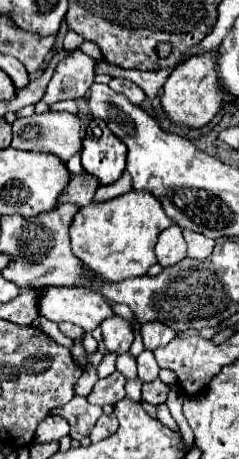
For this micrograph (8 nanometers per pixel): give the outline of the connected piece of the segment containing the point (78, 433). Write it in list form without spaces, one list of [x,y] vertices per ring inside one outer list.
[[[74,397],[70,403],[64,407],[52,409],[52,415],[62,415],[70,423],[70,437],[72,439],[84,439],[90,435],[94,423],[102,415],[102,407],[96,407],[88,403],[86,397]]]

